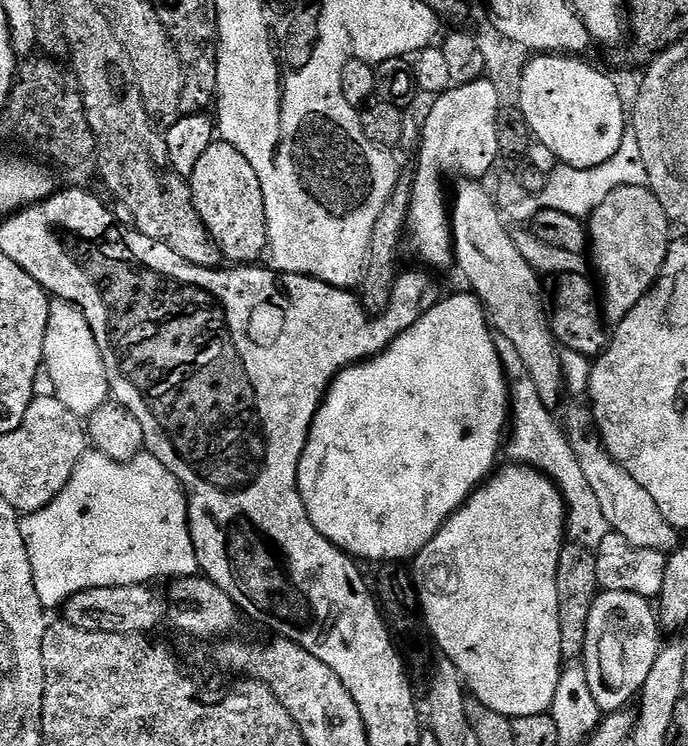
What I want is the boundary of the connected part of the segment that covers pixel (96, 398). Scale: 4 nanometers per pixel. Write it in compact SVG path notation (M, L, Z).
M56 298L48 306L48 325L44 343L43 367L52 383L51 391L57 400L75 416L87 418L103 404L109 403L108 375L104 369L104 359L98 350L98 342L90 330L84 315L74 305Z

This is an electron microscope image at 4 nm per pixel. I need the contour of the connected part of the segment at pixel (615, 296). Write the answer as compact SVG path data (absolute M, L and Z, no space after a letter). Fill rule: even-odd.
M622 186L594 209L587 221L590 241L590 260L600 271L602 315L615 326L638 306L638 302L652 289L668 257L670 221L662 202L647 186Z

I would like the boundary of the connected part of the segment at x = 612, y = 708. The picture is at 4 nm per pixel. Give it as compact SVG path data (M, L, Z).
M601 591L590 610L590 622L586 626L586 646L582 663L586 670L586 678L590 678L590 694L594 694L594 702L598 702L601 713L619 712L627 709L628 704L637 699L646 677L654 667L654 658L658 658L662 647L662 629L657 621L657 613L650 603L649 597L630 594L629 592Z

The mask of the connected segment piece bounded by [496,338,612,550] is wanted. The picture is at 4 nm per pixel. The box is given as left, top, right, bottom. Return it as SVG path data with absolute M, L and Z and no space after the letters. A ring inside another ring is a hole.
M503 338L497 339L496 349L504 367L504 375L510 381L510 435L506 440L506 456L514 464L522 464L526 468L534 468L555 484L564 497L566 509L566 536L571 543L581 544L584 548L595 550L602 546L606 534L612 531L610 522L606 522L606 514L602 514L602 506L598 506L598 498L594 490L590 490L590 482L586 482L586 474L582 474L582 466L578 466L578 458L563 427L556 425L549 405L542 402L534 382L526 374L522 366L522 358L518 358L518 350L510 346Z

